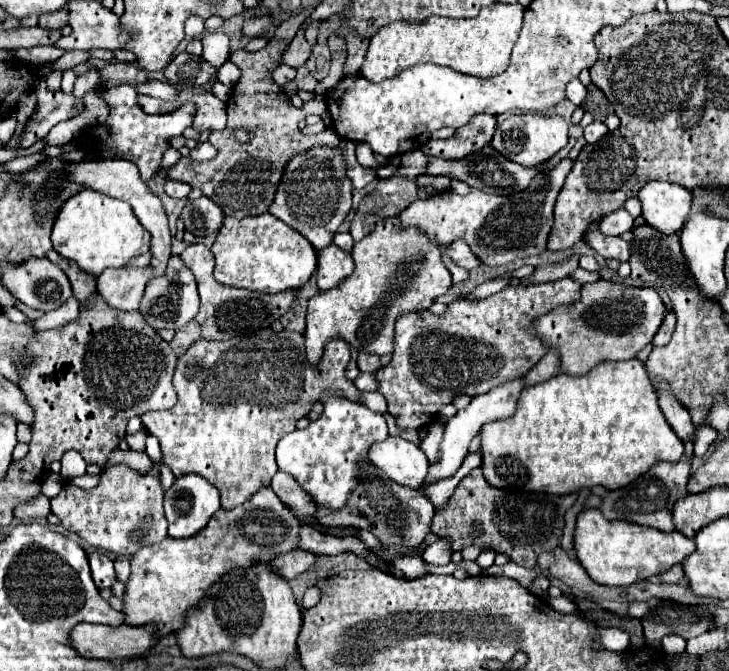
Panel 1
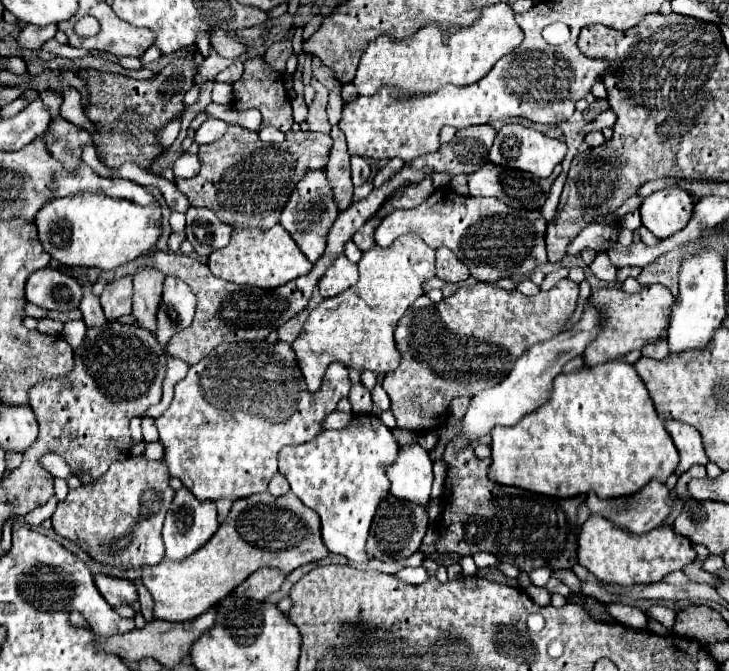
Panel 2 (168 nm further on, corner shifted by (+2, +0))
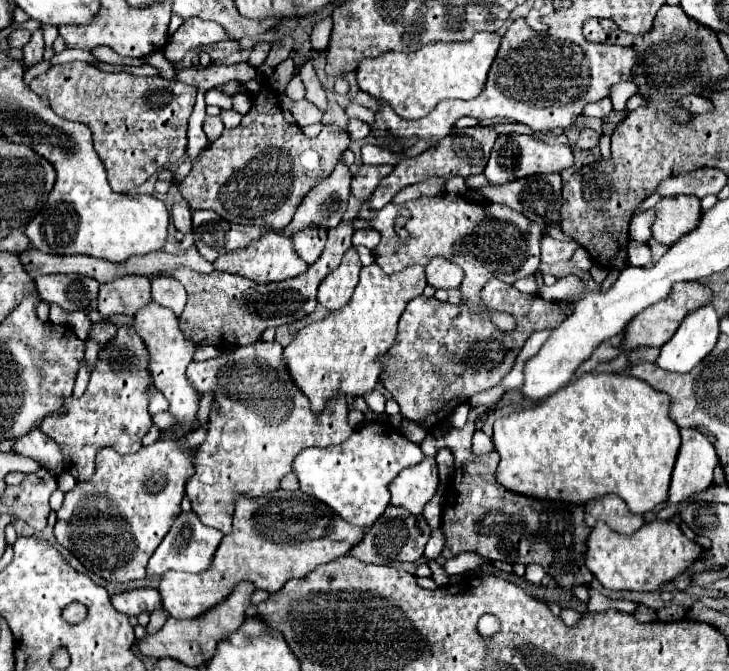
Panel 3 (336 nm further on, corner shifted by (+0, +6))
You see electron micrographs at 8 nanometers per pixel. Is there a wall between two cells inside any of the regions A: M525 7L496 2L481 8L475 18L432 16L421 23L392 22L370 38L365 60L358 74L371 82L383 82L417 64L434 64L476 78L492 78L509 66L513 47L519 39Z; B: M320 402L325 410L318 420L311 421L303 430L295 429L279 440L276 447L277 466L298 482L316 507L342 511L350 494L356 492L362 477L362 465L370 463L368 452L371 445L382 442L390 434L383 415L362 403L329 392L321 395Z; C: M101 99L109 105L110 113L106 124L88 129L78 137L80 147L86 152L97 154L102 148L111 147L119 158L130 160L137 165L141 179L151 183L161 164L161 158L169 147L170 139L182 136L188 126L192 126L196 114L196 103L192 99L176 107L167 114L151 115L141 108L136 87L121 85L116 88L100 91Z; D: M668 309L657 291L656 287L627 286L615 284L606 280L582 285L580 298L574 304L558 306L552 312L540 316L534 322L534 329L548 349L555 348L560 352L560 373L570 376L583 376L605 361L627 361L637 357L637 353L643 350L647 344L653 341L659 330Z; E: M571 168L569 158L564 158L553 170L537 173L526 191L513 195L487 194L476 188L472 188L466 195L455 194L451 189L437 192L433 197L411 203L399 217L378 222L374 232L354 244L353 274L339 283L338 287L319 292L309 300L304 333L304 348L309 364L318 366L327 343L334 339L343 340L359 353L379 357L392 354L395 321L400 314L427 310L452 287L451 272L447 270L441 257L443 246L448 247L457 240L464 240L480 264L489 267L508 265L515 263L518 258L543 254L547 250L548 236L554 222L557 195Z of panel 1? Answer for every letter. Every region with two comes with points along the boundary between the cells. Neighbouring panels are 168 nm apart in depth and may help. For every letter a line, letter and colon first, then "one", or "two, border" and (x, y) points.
A: one
B: one
C: one
D: one
E: two, border (398, 217), (401, 227), (417, 227), (440, 247)

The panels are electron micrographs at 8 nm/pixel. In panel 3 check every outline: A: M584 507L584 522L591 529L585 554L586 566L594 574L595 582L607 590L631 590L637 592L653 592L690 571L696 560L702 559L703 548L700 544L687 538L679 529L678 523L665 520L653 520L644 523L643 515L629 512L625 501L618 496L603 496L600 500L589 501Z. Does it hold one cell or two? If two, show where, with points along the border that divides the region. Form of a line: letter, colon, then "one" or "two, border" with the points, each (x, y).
A: two, border (643, 522), (635, 531), (629, 534), (618, 533), (602, 521), (599, 521), (591, 529)

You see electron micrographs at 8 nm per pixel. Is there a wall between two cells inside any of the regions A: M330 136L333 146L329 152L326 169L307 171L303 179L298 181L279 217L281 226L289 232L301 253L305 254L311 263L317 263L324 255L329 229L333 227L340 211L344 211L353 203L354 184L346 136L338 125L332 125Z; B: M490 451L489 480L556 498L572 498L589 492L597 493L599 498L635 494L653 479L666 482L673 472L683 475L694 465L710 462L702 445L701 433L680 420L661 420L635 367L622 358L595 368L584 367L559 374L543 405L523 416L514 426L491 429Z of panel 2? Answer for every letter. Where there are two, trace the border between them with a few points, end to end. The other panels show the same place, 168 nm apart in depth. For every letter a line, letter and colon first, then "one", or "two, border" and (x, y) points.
A: two, border (326, 169), (325, 175), (330, 183), (339, 211)
B: two, border (664, 421), (663, 427), (669, 434), (679, 455), (678, 464), (675, 468), (676, 471)

